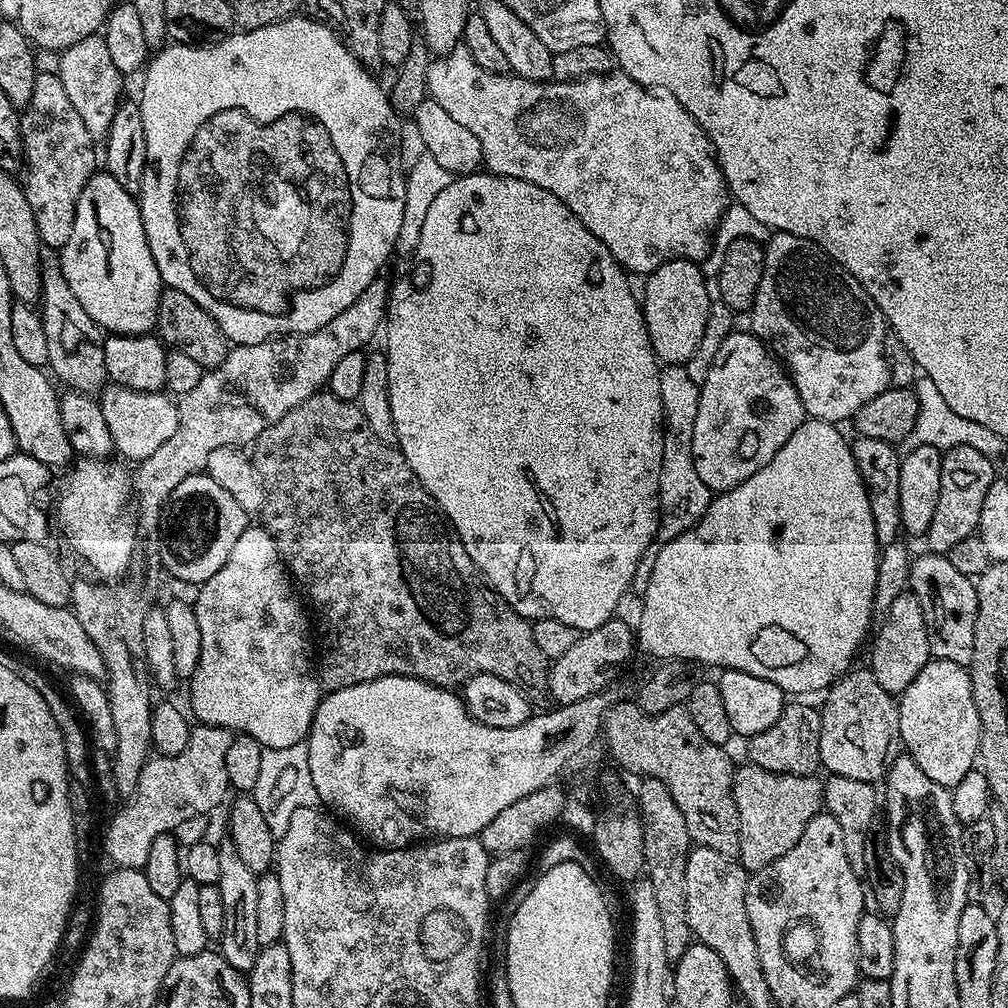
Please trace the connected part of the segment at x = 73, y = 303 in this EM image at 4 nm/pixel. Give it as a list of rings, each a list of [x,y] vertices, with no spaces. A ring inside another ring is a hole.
[[[45,267],[43,273],[44,285],[40,291],[38,313],[45,326],[49,350],[47,367],[57,381],[60,379],[64,383],[65,389],[89,394],[99,393],[109,383],[104,353],[105,333],[94,322],[94,318],[90,318],[90,314],[82,310],[78,298],[74,298],[74,290],[70,290],[70,282],[66,282],[59,267]]]

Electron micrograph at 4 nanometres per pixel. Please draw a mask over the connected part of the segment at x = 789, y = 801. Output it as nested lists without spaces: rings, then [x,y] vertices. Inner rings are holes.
[[[751,762],[735,769],[732,777],[732,797],[738,810],[740,823],[740,854],[738,863],[751,874],[770,866],[806,830],[810,818],[814,818],[824,802],[824,785],[816,776],[791,776],[762,770],[762,766]]]

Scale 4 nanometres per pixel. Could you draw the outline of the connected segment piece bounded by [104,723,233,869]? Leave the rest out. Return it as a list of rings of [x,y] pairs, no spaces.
[[[197,723],[190,734],[190,742],[186,742],[186,750],[177,756],[153,755],[140,771],[138,786],[132,796],[127,797],[125,808],[116,812],[116,817],[108,824],[104,832],[104,852],[117,868],[143,869],[146,858],[150,855],[150,848],[159,836],[175,833],[179,824],[192,820],[195,816],[204,816],[212,812],[224,800],[224,795],[230,792],[230,785],[226,778],[226,750],[230,747],[233,733],[227,728]]]

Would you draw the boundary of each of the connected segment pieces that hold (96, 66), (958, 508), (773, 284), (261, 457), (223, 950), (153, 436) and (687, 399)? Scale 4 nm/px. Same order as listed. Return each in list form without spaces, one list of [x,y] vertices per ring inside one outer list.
[[[103,35],[82,38],[82,42],[74,42],[74,46],[63,49],[59,57],[60,81],[62,86],[66,86],[66,94],[70,94],[70,102],[74,102],[74,108],[78,114],[82,114],[86,130],[90,130],[93,141],[107,141],[108,131],[122,103],[120,91],[124,84],[120,81],[123,80],[122,73],[114,66],[114,62],[110,62],[110,50],[106,50]]]
[[[954,446],[947,449],[941,458],[941,490],[938,494],[937,508],[934,510],[933,521],[930,522],[929,530],[926,535],[927,551],[937,554],[946,554],[962,538],[973,535],[979,529],[980,515],[982,514],[982,502],[986,502],[986,490],[990,490],[992,481],[997,479],[998,472],[992,469],[993,461],[986,454],[978,454],[978,450],[970,446]]]
[[[776,232],[769,235],[764,244],[762,282],[758,286],[758,294],[754,298],[750,309],[751,316],[752,325],[750,325],[750,331],[752,335],[764,341],[769,349],[782,361],[783,367],[791,375],[793,386],[798,390],[804,411],[811,419],[825,420],[827,424],[834,425],[839,425],[841,423],[840,420],[851,421],[863,404],[870,402],[870,398],[882,394],[889,388],[888,367],[886,366],[886,358],[884,357],[884,337],[886,335],[884,315],[878,310],[875,302],[866,294],[864,287],[845,268],[840,267],[827,252],[820,251],[811,240],[798,238],[789,232]]]
[[[327,390],[315,392],[310,398],[306,398],[306,402],[294,406],[294,410],[282,414],[282,418],[278,418],[278,422],[274,422],[269,428],[262,430],[260,437],[254,441],[254,447],[251,449],[250,455],[252,461],[256,463],[256,469],[264,483],[264,506],[262,509],[262,517],[264,516],[264,520],[262,520],[262,527],[274,538],[274,542],[278,546],[278,554],[284,559],[284,567],[288,569],[293,581],[299,585],[302,592],[302,587],[304,587],[305,593],[303,592],[303,595],[306,597],[306,600],[306,595],[308,595],[309,601],[307,600],[307,603],[310,605],[310,612],[314,617],[315,631],[316,628],[320,631],[320,640],[318,636],[318,675],[320,678],[320,687],[325,693],[330,693],[334,690],[342,690],[346,686],[354,686],[355,684],[361,684],[362,682],[377,680],[383,676],[413,676],[419,680],[426,681],[427,684],[438,684],[442,688],[451,689],[453,686],[463,685],[465,680],[468,680],[471,676],[476,676],[481,672],[482,674],[494,674],[498,678],[510,682],[514,687],[520,689],[520,691],[528,697],[529,701],[537,702],[536,700],[545,699],[545,697],[548,696],[548,669],[550,664],[542,654],[542,650],[538,650],[538,642],[534,642],[532,624],[515,612],[514,609],[512,609],[512,607],[509,606],[496,591],[494,591],[492,585],[485,580],[482,573],[478,570],[478,566],[474,566],[474,562],[470,558],[470,554],[466,554],[466,550],[462,546],[458,534],[453,530],[443,512],[441,512],[440,507],[436,505],[434,498],[430,498],[428,491],[420,485],[418,478],[414,474],[414,470],[410,470],[410,466],[406,462],[406,458],[400,452],[399,447],[382,442],[382,438],[378,438],[378,434],[374,434],[374,430],[370,430],[370,422],[366,422],[366,418],[362,414],[359,403],[333,396],[332,393]]]
[[[224,838],[224,841],[219,841],[218,859],[222,873],[219,882],[222,906],[226,906],[226,926],[218,941],[218,951],[226,958],[226,962],[230,962],[230,966],[234,966],[234,970],[246,974],[254,966],[262,947],[258,942],[258,929],[256,929],[258,876],[242,863],[242,858],[232,845],[231,839]]]
[[[109,383],[99,393],[100,409],[110,426],[110,438],[114,438],[114,449],[125,456],[125,461],[139,462],[150,458],[158,446],[163,446],[178,430],[177,401],[171,395],[159,392],[139,392],[121,384]]]
[[[669,364],[661,367],[660,389],[664,407],[664,449],[662,450],[662,474],[660,475],[660,527],[656,531],[655,539],[659,545],[672,541],[679,534],[692,528],[702,518],[702,514],[706,514],[710,503],[710,489],[706,486],[706,482],[702,482],[702,478],[698,478],[698,470],[694,470],[694,454],[692,453],[694,418],[698,418],[700,385],[694,382],[694,378],[690,378],[687,367]]]

